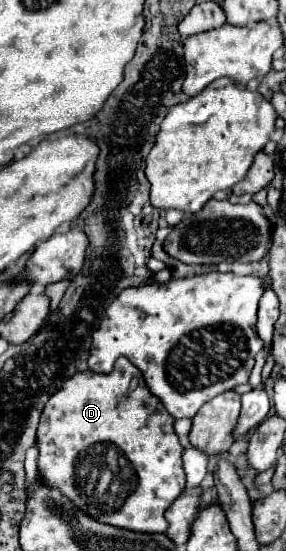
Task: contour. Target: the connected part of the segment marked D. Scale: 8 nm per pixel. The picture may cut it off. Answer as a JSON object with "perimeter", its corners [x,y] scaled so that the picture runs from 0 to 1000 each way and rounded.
{"perimeter":[[[437,648],[402,655],[388,677],[332,677],[318,670],[262,677],[220,691],[220,702],[192,710],[150,739],[129,779],[136,858],[276,924],[360,949],[458,964],[570,967],[584,964],[577,927],[647,884],[633,848],[640,811],[605,779],[605,764],[570,731],[528,717],[514,695],[500,695],[493,673]]]}

